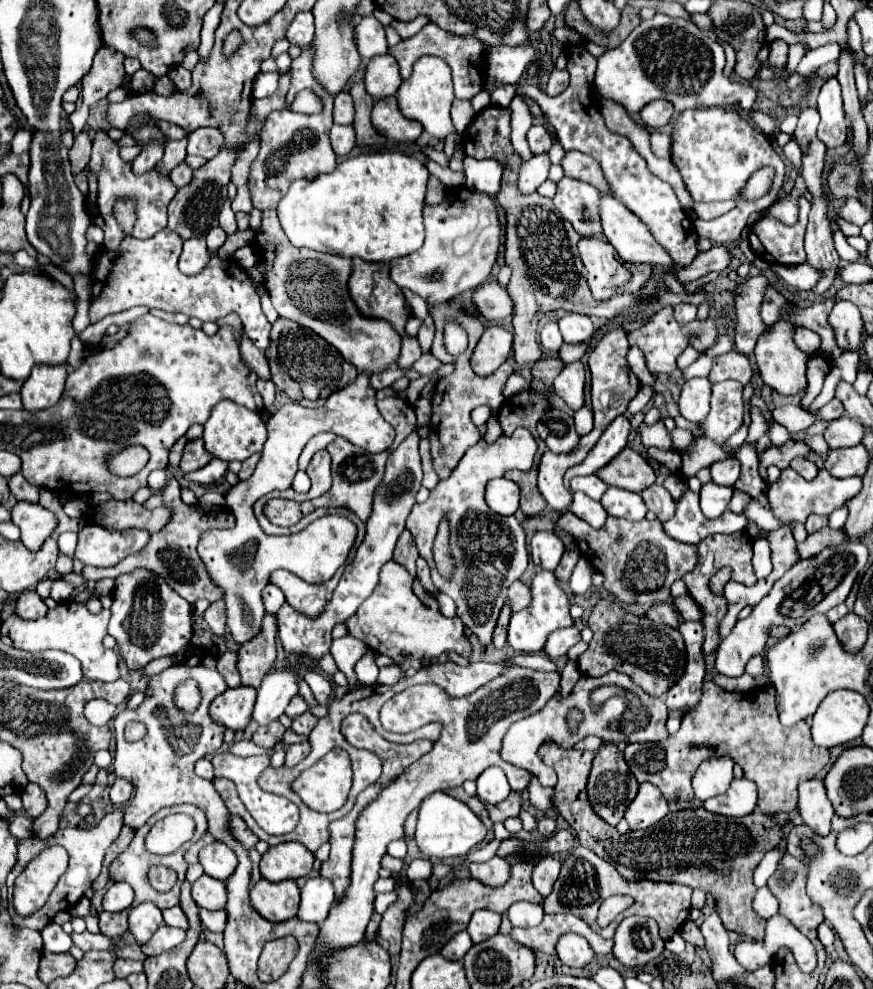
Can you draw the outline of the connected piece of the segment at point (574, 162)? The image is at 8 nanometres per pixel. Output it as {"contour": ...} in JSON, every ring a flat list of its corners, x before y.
{"contour":[[568,151,562,159,562,169,564,169,566,177,586,181,586,183,598,187,598,191,602,195,612,195,610,185,606,183,606,177,602,175,602,169,598,167,598,161,594,161,590,155,584,155,578,151]]}

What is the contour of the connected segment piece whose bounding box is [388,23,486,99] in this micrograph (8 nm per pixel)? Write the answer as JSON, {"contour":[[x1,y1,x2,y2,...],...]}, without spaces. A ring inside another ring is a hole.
{"contour":[[428,23,418,35,400,41,396,47,390,47,388,53,398,61,400,65,400,75,402,79,408,79,412,73,412,65,422,57,422,55,436,55,440,59,444,59,450,69,452,69,452,79,454,79,454,91,458,99,470,99,474,93,482,91,484,85,484,45,474,39,474,37,458,37,454,33,448,33,444,29,440,29,434,23]]}

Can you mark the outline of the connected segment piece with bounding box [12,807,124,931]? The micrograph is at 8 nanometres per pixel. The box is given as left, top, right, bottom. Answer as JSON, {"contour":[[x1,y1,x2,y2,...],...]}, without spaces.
{"contour":[[118,807,118,809,110,811,110,813,106,813,104,819,98,821,94,827,72,827,72,829,60,829,60,831,56,833,56,837,50,837,50,839,44,839,44,841,40,841,38,837,20,839,20,841,18,841,18,855,16,855,18,861,16,861,16,865,14,865,14,869,12,869,14,875,16,875,18,871,22,871,24,865,26,865,26,863,28,863,28,861,30,861,40,849,44,849,44,847,48,847,48,845,54,845,54,843,56,843,56,845,62,845,62,847,68,851,70,863,68,863,66,873,60,877,60,881,56,883,54,891,50,893,50,899,46,901,46,905,44,905,40,911,36,911,34,915,28,915,28,917,22,917,22,915,20,915,18,921,20,921,20,923,26,923,30,929,42,931,42,927,46,927,46,925,54,919,54,915,56,915,58,911,64,911,64,909,74,907,74,905,78,903,78,899,82,897,84,889,90,887,92,881,100,875,100,867,102,867,102,859,104,859,104,851,106,851,108,845,118,837,122,825,124,825,124,807]]}

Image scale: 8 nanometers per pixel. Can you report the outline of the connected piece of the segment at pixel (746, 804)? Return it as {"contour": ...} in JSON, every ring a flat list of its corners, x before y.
{"contour":[[732,779,726,793,704,801,704,809,726,817,744,817,756,807,756,785,748,779]]}

